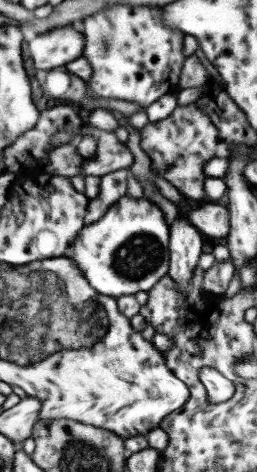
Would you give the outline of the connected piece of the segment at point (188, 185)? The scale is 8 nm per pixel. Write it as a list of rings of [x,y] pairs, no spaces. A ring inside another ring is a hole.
[[[197,103],[178,105],[168,117],[150,122],[140,131],[142,148],[151,156],[154,172],[169,181],[194,206],[208,203],[204,192],[204,180],[208,176],[203,168],[211,158],[223,153],[224,144],[218,127]]]

